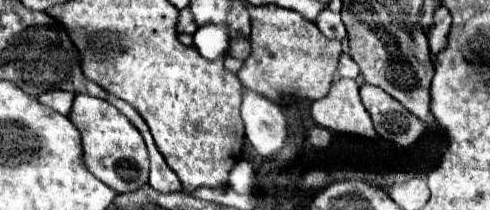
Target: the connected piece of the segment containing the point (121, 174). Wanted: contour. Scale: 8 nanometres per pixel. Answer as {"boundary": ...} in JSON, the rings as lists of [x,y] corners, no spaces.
{"boundary":[[[76,95],[68,119],[82,135],[84,165],[116,193],[128,193],[148,183],[148,149],[140,131],[108,101],[92,95]]]}

